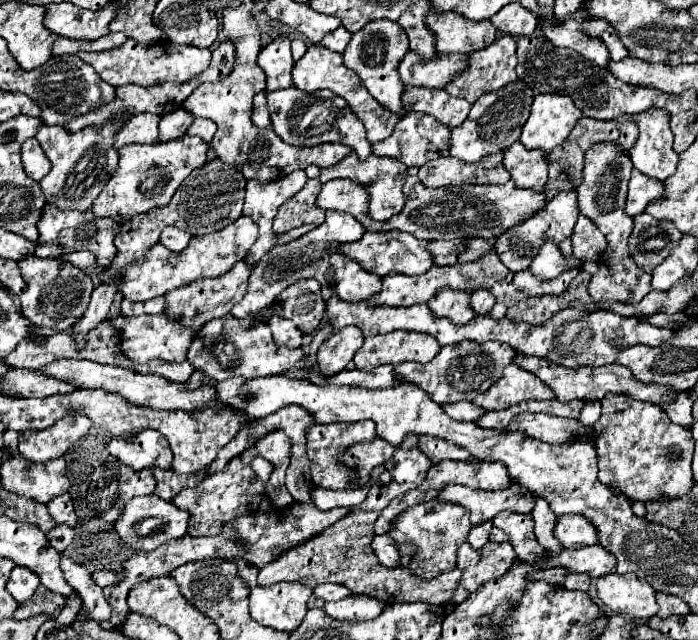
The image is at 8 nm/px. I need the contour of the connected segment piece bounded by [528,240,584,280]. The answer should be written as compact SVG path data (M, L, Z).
M546 240L538 254L532 258L528 272L532 272L534 276L538 276L540 280L554 280L558 278L568 266L572 268L580 268L584 260L578 260L574 256L564 256L560 246L554 240Z

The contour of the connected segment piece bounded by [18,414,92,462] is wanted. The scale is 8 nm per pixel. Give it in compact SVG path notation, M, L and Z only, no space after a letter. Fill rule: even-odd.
M64 416L46 430L24 432L20 436L18 452L30 462L48 462L64 456L90 428L86 416Z

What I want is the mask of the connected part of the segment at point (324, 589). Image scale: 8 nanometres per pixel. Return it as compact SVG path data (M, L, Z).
M320 584L314 588L314 596L322 598L324 602L332 602L332 600L340 600L342 596L350 596L352 592L348 588L342 588L340 584Z

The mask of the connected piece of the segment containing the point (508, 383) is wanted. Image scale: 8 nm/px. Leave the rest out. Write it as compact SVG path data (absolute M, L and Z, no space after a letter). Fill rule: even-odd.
M510 364L504 368L504 376L494 382L488 392L478 394L472 402L484 410L506 410L526 400L554 400L552 388L546 386L538 376Z

